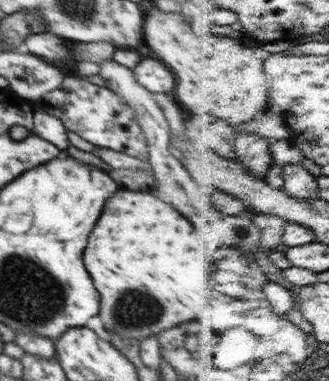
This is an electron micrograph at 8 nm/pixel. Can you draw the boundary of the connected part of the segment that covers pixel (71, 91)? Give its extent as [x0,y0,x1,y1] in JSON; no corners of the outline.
[35,77,149,159]

